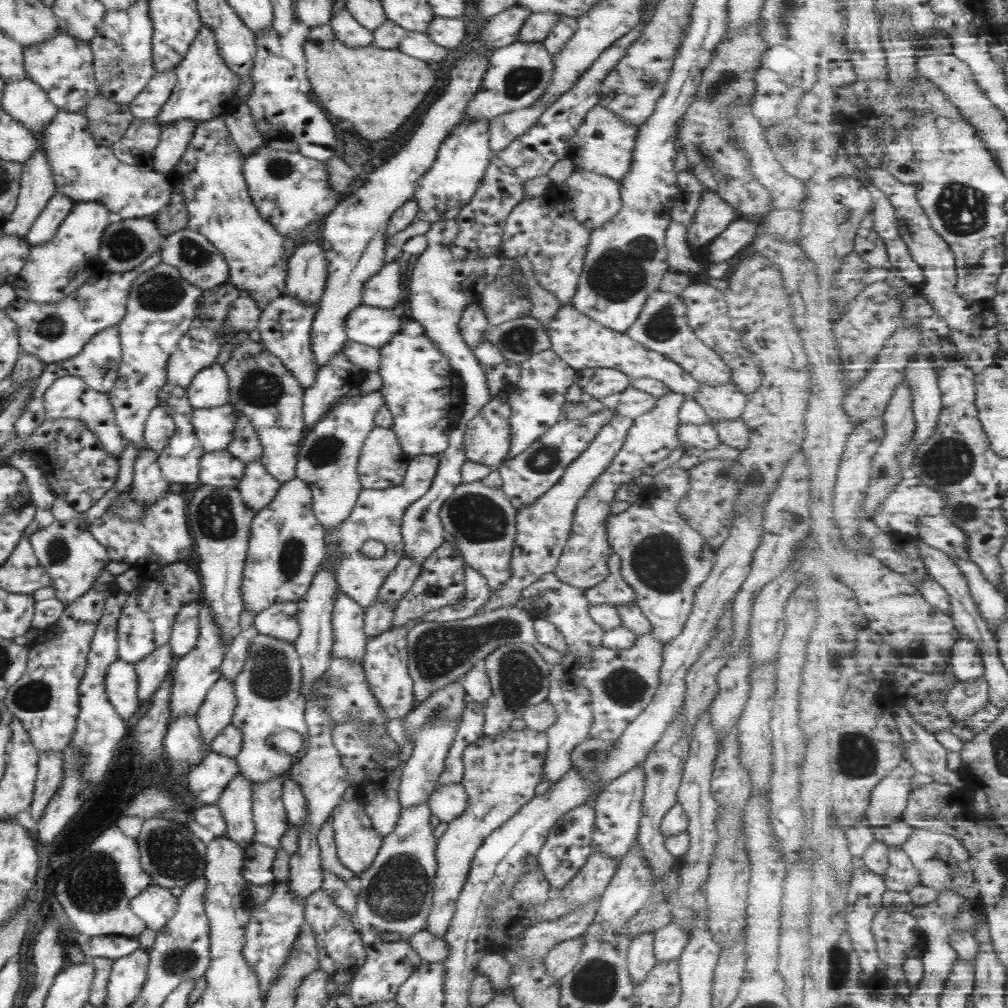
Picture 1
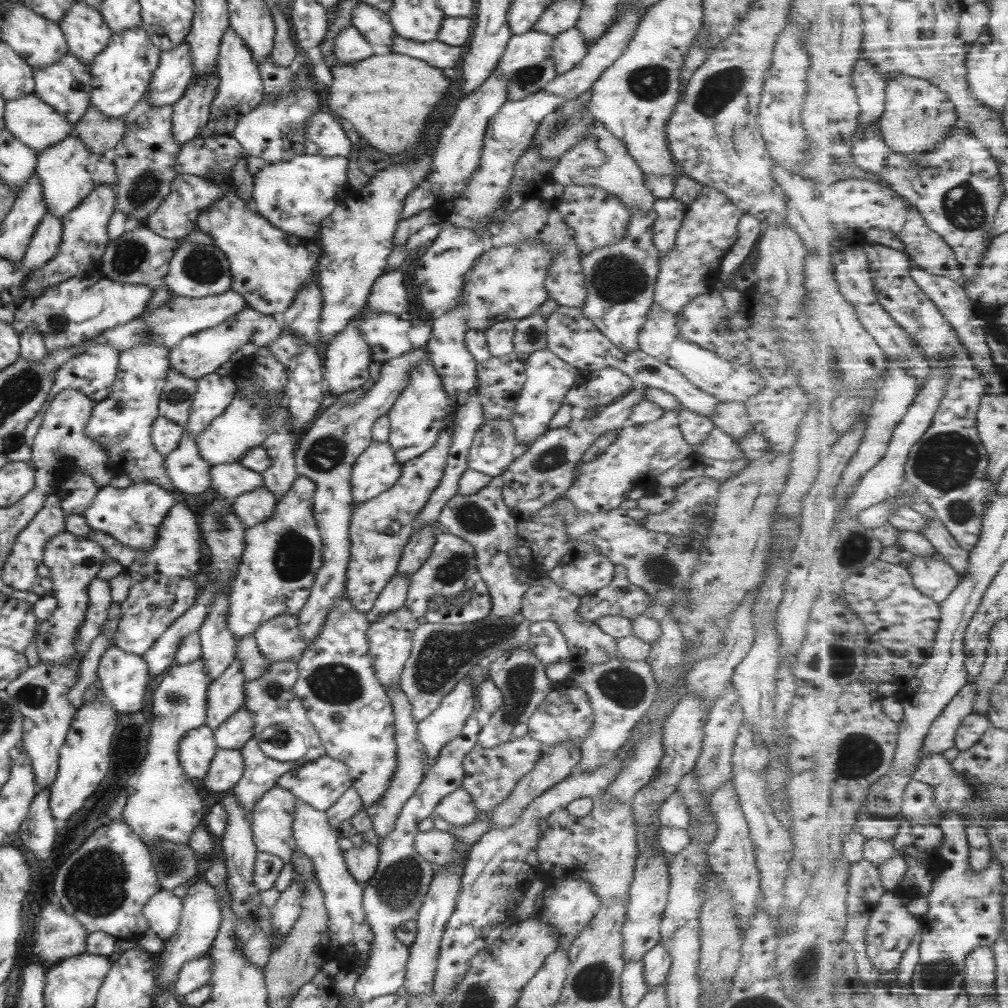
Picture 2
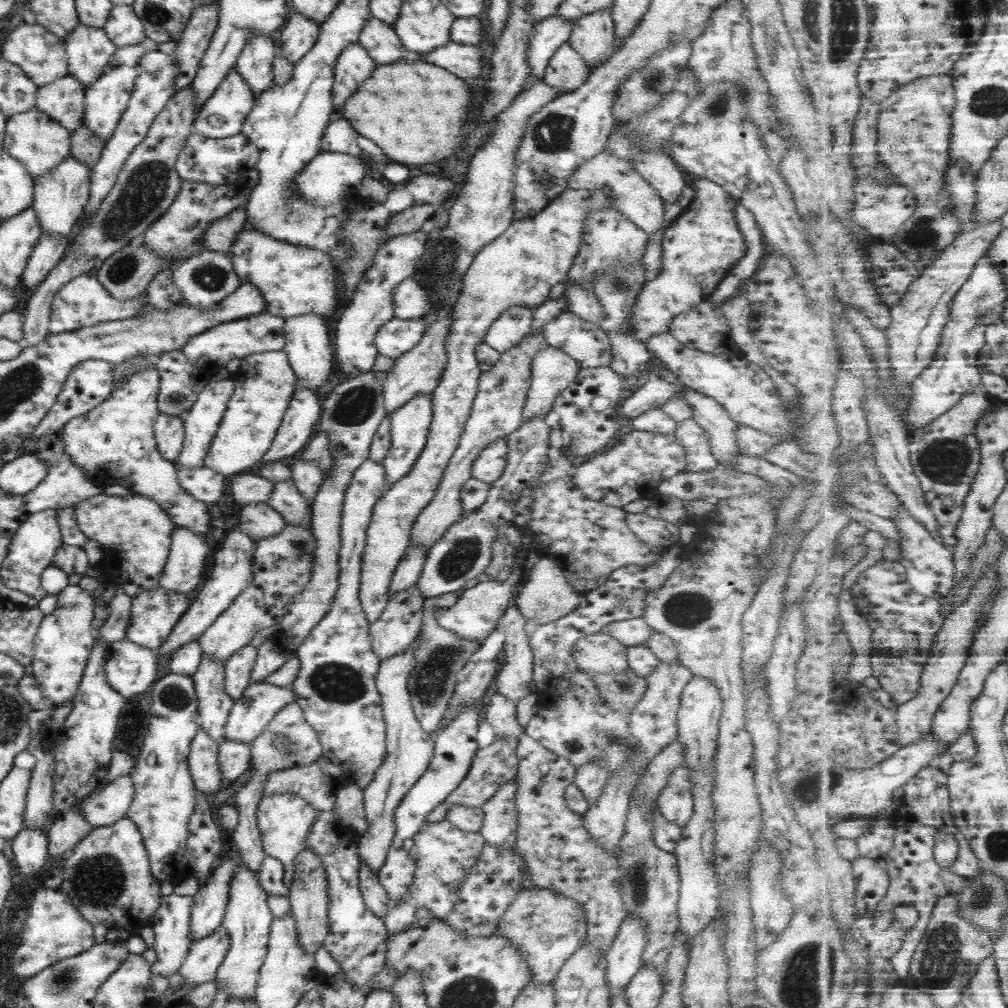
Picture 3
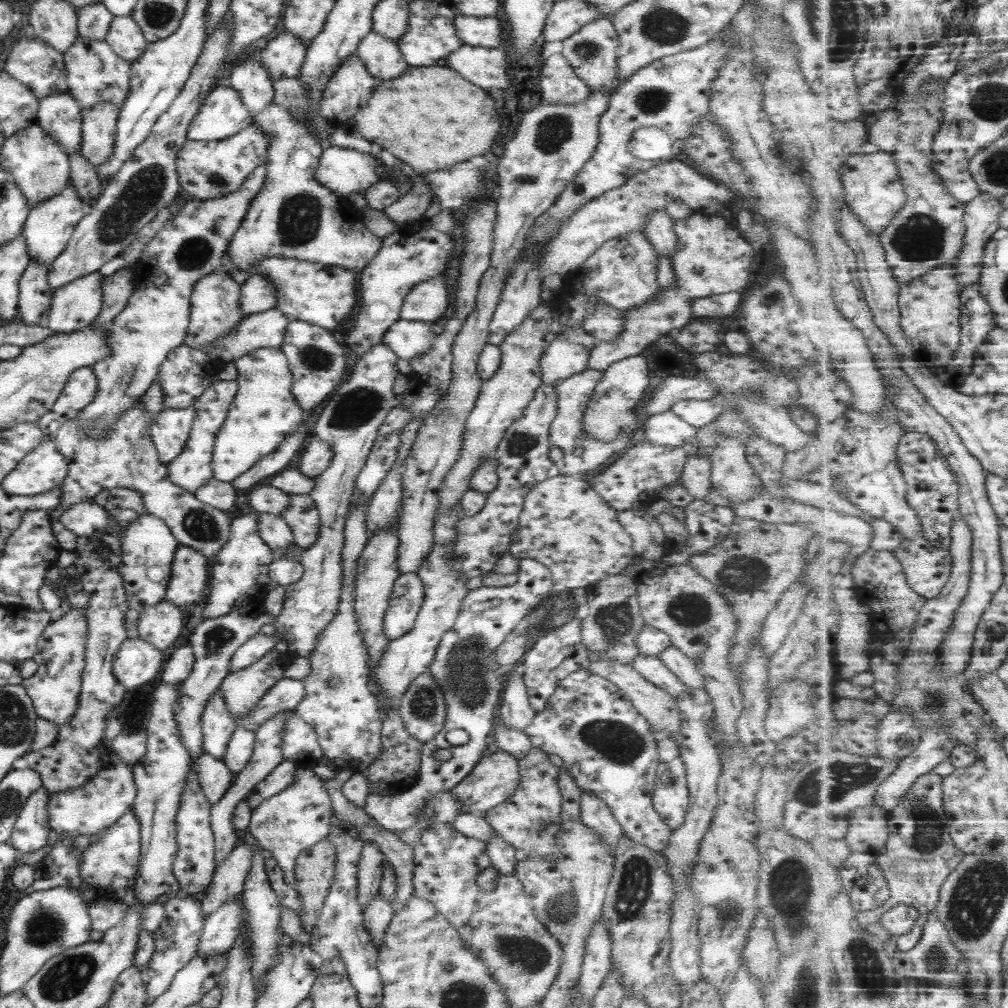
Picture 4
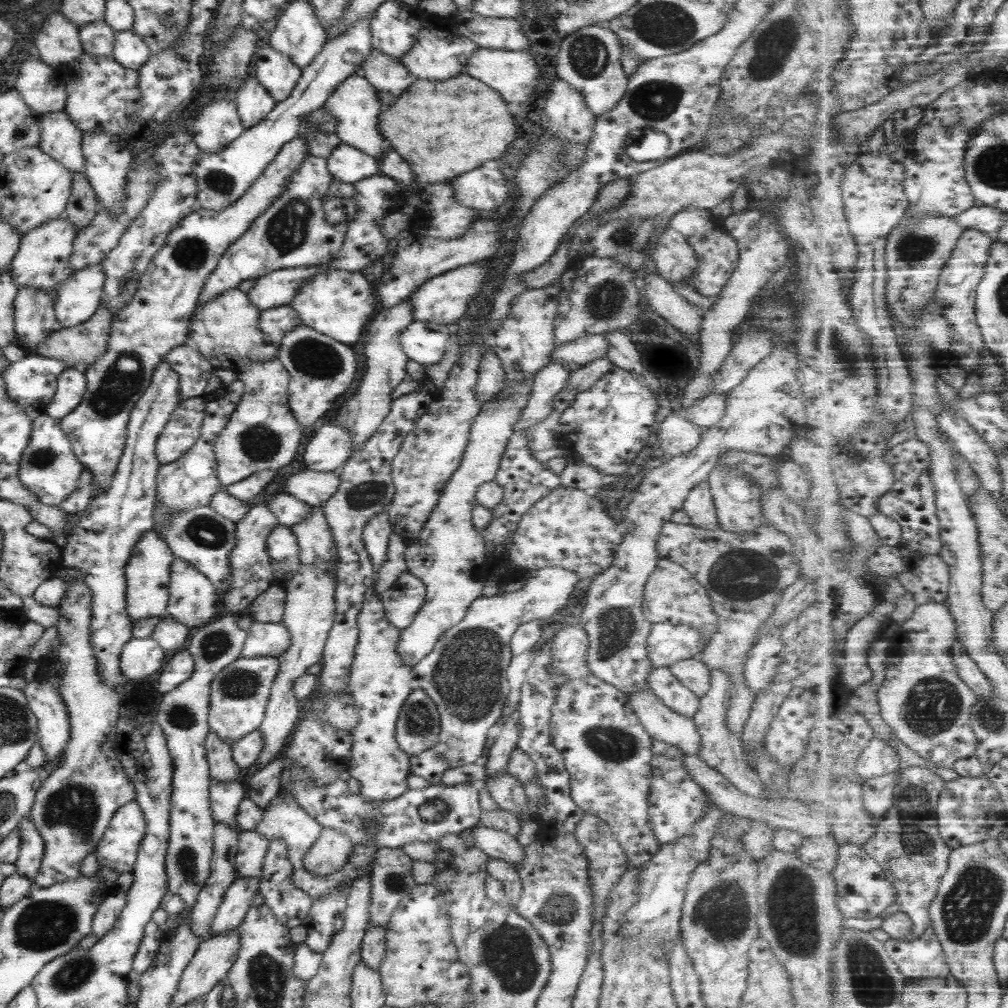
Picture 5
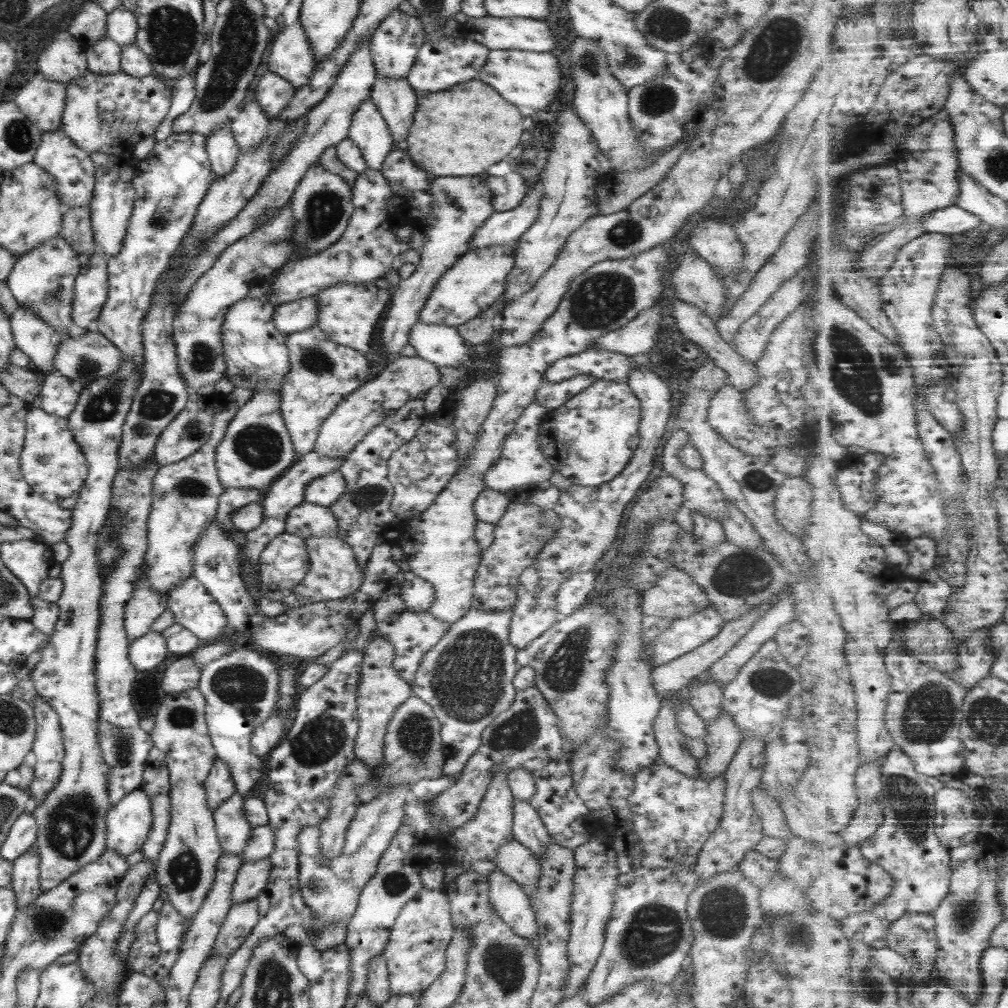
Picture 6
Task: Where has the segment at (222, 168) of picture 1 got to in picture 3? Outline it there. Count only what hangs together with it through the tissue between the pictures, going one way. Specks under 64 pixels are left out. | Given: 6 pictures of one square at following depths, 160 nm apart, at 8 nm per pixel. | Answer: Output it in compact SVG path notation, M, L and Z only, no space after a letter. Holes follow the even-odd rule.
M244 225L234 238L229 256L239 284L249 283L261 294L263 312L285 320L303 314L328 318L338 311L338 270L328 254L275 240Z

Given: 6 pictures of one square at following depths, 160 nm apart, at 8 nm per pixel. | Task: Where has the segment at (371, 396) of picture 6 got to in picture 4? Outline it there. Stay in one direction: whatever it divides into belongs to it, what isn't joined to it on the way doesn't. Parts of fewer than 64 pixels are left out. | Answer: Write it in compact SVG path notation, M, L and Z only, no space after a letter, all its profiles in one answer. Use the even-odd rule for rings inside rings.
M313 436L296 457L296 461L299 463L297 470L302 475L313 479L327 468L331 457L332 452L329 445Z

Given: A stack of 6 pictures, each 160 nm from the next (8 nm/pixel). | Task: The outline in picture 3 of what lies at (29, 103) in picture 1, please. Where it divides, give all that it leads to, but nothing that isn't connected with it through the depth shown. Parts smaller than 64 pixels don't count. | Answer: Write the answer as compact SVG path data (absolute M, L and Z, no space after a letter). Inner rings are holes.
M34 106L27 112L6 117L4 130L2 149L11 158L16 158L33 179L43 174L49 174L52 168L70 156L70 131L51 120Z

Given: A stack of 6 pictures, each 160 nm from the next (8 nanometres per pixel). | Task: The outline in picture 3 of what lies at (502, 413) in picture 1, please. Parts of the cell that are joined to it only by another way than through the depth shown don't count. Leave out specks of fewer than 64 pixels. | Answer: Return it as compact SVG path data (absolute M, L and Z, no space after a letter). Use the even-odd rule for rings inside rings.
M506 436L497 437L477 453L471 463L470 476L490 485L502 473L506 454Z

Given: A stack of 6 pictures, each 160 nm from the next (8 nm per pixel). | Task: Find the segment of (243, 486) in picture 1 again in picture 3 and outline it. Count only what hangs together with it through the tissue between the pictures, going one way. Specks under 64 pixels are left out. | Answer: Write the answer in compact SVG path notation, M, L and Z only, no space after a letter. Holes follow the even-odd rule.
M253 502L241 505L237 528L251 540L271 538L279 534L284 527L284 520L278 512L265 502Z

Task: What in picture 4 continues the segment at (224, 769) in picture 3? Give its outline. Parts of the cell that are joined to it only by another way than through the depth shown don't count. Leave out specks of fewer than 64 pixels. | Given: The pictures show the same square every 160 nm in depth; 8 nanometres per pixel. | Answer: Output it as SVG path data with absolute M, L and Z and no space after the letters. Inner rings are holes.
M235 727L221 762L231 774L239 773L249 761L253 748L254 734L243 727Z

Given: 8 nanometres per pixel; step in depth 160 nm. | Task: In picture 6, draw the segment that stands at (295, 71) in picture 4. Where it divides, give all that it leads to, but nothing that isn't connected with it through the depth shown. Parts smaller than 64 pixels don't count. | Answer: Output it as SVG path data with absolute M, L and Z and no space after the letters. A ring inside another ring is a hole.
M268 70L259 79L253 100L260 106L262 113L271 119L288 105L293 92L290 82Z

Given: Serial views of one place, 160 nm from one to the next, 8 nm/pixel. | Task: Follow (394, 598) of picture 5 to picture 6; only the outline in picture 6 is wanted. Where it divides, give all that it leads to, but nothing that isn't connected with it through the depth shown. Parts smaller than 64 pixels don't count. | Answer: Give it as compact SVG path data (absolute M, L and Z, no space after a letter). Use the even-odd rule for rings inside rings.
M405 571L401 574L402 579L398 585L401 600L405 609L412 613L427 611L434 599L433 587L422 578L412 572Z

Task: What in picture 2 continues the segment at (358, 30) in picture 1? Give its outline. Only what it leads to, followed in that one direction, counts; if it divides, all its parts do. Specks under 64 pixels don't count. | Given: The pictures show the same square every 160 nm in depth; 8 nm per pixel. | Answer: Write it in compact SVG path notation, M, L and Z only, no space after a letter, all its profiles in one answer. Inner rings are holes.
M353 26L342 28L332 42L332 58L338 64L350 64L359 62L362 58L371 56L371 44Z

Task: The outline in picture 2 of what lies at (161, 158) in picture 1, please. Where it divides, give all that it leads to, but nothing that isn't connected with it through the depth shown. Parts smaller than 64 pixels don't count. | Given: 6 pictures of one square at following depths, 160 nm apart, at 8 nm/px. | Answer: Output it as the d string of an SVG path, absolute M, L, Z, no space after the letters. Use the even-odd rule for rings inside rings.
M216 70L199 77L194 83L189 84L185 93L172 104L171 132L179 146L203 135L210 102L218 88Z

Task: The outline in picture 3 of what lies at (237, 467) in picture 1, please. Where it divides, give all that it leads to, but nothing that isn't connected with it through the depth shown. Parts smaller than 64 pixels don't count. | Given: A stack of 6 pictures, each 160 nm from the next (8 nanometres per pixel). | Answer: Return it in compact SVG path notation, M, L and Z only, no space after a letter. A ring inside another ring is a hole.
M252 469L233 474L229 479L229 490L235 503L251 504L253 502L267 502L272 491L272 482L261 478Z

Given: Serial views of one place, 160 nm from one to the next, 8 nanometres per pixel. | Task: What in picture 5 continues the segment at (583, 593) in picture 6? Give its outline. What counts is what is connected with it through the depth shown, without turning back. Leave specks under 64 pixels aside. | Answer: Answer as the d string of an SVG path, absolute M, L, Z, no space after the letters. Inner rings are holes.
M563 568L529 569L520 589L479 596L469 603L463 618L439 635L431 652L412 670L417 686L433 701L440 718L437 742L427 751L409 755L409 772L431 785L440 785L446 769L475 763L483 754L487 728L501 718L509 685L505 669L509 664L509 641L513 631L530 620L551 618L565 606L577 578Z

